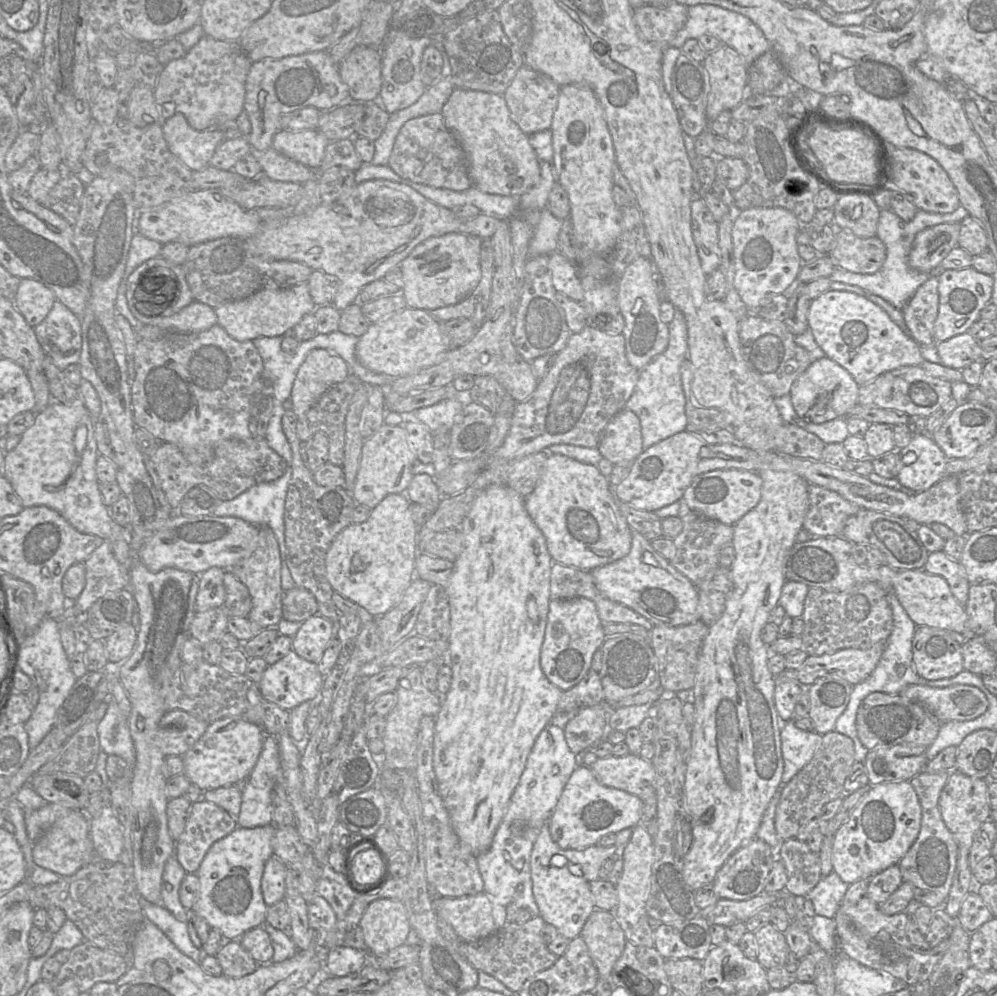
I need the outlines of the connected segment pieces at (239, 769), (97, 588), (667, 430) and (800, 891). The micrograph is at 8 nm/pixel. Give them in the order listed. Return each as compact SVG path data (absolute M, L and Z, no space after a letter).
M241 718L218 719L209 724L200 739L182 756L183 774L203 791L235 785L251 774L261 754L265 736L257 725Z
M101 541L83 564L86 584L72 602L76 616L84 616L91 605L104 595L130 586L130 570L119 563L106 541Z
M676 309L674 317L668 323L668 345L644 368L634 391L625 404L640 420L643 450L678 432L686 430L688 424L685 414L685 395L681 381L681 364L687 357L687 324L684 314Z
M796 837L781 841L780 846L776 849L776 857L785 866L788 877L785 888L793 895L805 896L822 878L819 854L812 852L806 842L802 842Z

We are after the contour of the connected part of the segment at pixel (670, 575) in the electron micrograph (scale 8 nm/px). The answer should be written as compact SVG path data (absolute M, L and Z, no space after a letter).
M637 531L631 532L631 550L626 556L590 571L597 589L608 599L633 609L654 626L676 627L700 620L697 588L656 552L648 539Z

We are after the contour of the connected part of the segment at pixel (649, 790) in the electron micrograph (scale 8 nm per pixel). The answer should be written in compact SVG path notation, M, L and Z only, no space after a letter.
M638 754L597 758L589 767L605 786L636 795L642 801L656 795L655 768L651 760L645 760Z

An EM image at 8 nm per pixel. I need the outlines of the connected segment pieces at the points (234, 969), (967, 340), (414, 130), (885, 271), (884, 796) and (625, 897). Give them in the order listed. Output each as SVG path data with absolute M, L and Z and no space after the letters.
M225 940L215 956L222 968L222 974L231 978L251 974L259 965L239 940Z
M965 332L936 344L940 364L962 370L973 362L981 360L979 341Z
M441 112L407 121L396 137L387 166L414 183L457 192L472 187L465 154L446 127Z
M959 206L952 213L933 213L918 209L914 218L911 221L904 221L893 211L880 210L877 234L876 236L886 246L886 260L883 266L873 274L859 274L836 268L829 276L831 281L842 282L850 285L859 286L875 295L878 295L888 301L897 309L902 310L909 299L914 295L916 290L928 278L936 272L920 272L911 268L908 264L909 253L912 244L918 232L942 223L960 223L961 220L969 216L969 212L963 207Z
M890 781L871 785L852 811L848 820L838 828L833 836L833 870L844 882L852 884L857 880L872 877L874 874L898 864L919 834L921 817L921 805L910 781Z
M639 824L633 827L632 835L623 850L623 872L615 885L618 904L614 915L628 942L636 946L654 947L654 931L649 925L646 902L650 892L652 865L654 863L653 837Z

